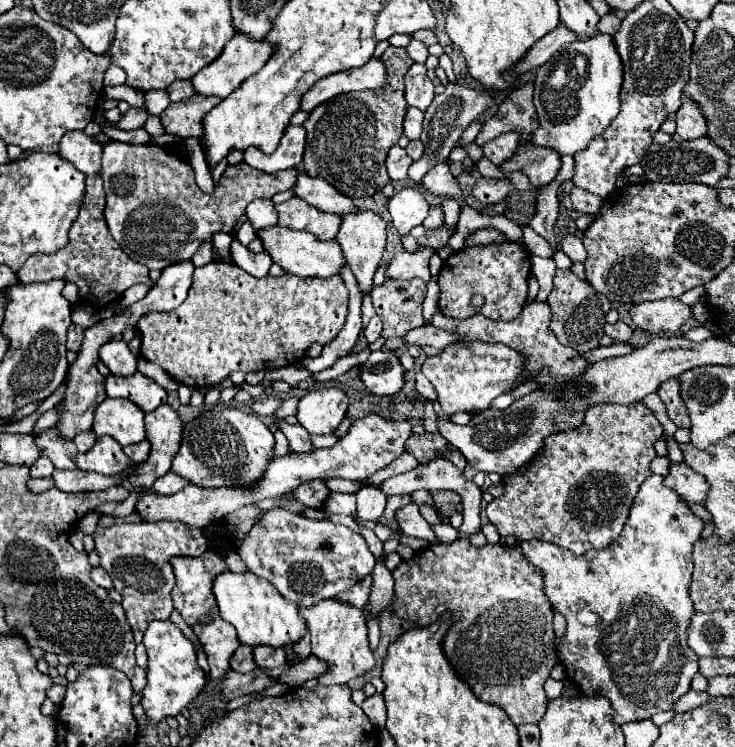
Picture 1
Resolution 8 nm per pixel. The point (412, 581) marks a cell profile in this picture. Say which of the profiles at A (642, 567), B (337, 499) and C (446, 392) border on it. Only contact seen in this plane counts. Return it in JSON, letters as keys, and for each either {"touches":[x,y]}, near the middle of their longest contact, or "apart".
{"A":{"touches":[541,573]},"B":"apart","C":"apart"}

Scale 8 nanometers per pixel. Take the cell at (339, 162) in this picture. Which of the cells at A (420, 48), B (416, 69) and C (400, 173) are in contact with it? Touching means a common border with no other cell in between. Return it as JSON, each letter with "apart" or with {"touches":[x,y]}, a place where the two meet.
{"A":{"touches":[408,55]},"B":{"touches":[404,84]},"C":{"touches":[385,162]}}

